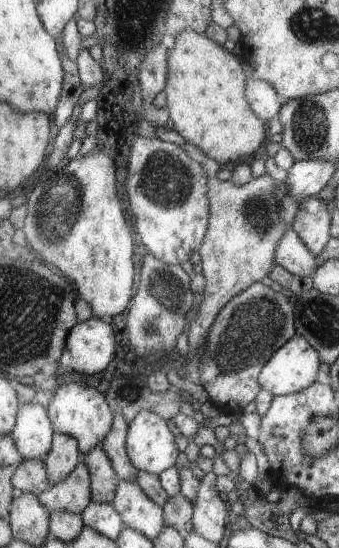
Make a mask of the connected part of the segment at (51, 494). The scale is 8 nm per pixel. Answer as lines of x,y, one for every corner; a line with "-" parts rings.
80,462
62,482
55,484
37,497
48,512
64,510
81,515
91,501
91,478
88,466

